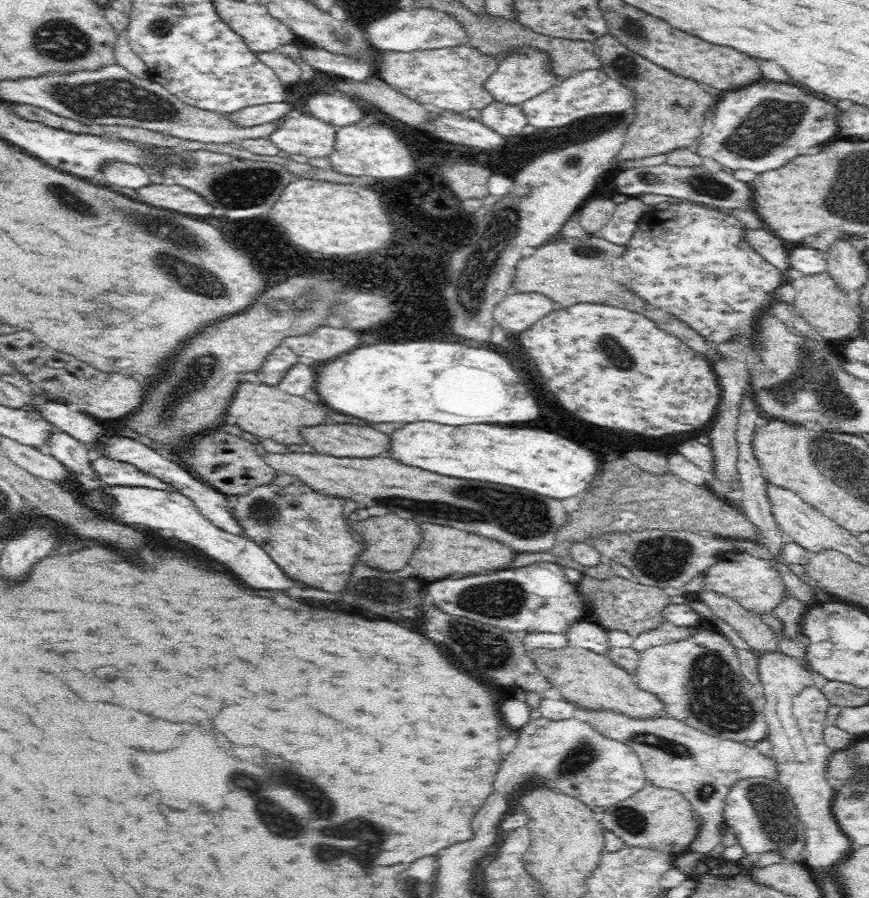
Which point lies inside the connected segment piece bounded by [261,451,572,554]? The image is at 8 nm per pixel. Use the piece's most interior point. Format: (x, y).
(497, 511)

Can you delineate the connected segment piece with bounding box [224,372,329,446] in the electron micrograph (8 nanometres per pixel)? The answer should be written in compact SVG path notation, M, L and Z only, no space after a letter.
M254 372L240 374L240 382L237 384L233 397L225 410L224 417L234 418L234 425L244 432L249 432L255 438L262 437L275 440L278 444L301 444L300 427L316 426L326 423L324 412L328 412L322 403L314 403L306 400L303 396L282 392L277 386L267 385L260 382Z

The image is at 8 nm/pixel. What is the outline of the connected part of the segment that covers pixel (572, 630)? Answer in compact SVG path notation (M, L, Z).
M592 619L572 621L562 632L566 643L572 647L584 647L601 655L606 655L610 648L607 643L606 630Z

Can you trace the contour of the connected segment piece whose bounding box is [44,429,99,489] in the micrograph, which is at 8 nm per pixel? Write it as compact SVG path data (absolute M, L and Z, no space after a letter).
M52 429L47 436L44 451L52 455L58 462L64 464L70 471L78 474L90 481L90 487L98 489L98 484L93 484L95 474L89 465L89 447L82 441L70 436L67 432L60 429Z

